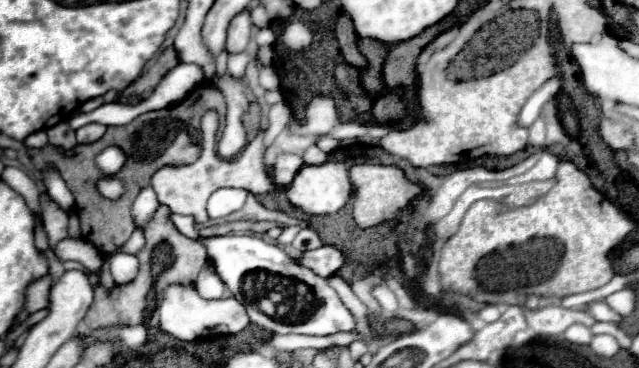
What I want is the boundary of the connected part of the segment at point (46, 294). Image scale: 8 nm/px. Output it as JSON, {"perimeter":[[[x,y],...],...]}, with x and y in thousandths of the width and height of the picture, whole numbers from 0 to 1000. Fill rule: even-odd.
{"perimeter":[[[72,747],[72,753],[66,753],[63,764],[56,764],[53,774],[44,780],[41,834],[38,834],[34,856],[28,861],[25,883],[34,878],[34,872],[38,872],[44,856],[50,856],[53,845],[75,834],[75,823],[78,823],[78,780],[81,780],[81,747]]]}

